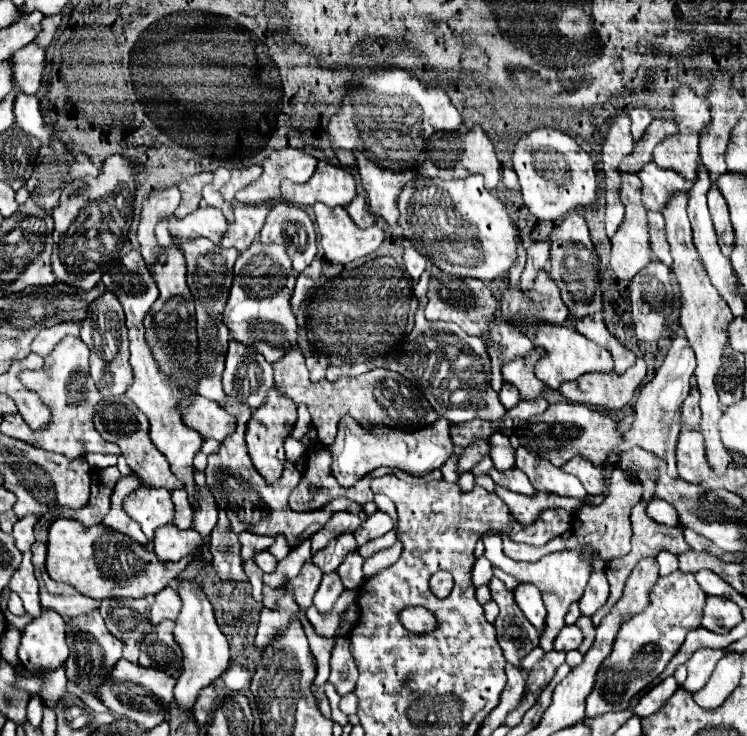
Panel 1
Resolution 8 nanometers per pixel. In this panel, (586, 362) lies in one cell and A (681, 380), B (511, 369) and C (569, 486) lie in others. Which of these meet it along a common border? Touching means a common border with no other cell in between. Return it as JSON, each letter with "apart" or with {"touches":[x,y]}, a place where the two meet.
{"A":"apart","B":{"touches":[535,374]},"C":"apart"}

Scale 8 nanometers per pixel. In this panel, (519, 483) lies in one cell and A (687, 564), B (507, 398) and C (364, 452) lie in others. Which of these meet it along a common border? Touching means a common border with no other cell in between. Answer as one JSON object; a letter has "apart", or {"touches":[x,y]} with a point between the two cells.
{"A":"apart","B":"apart","C":"apart"}

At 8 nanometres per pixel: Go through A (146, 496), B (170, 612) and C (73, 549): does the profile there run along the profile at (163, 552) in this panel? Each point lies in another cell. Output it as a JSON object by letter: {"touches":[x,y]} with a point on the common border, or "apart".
{"A":{"touches":[157,530]},"B":"apart","C":{"touches":[171,560]}}

